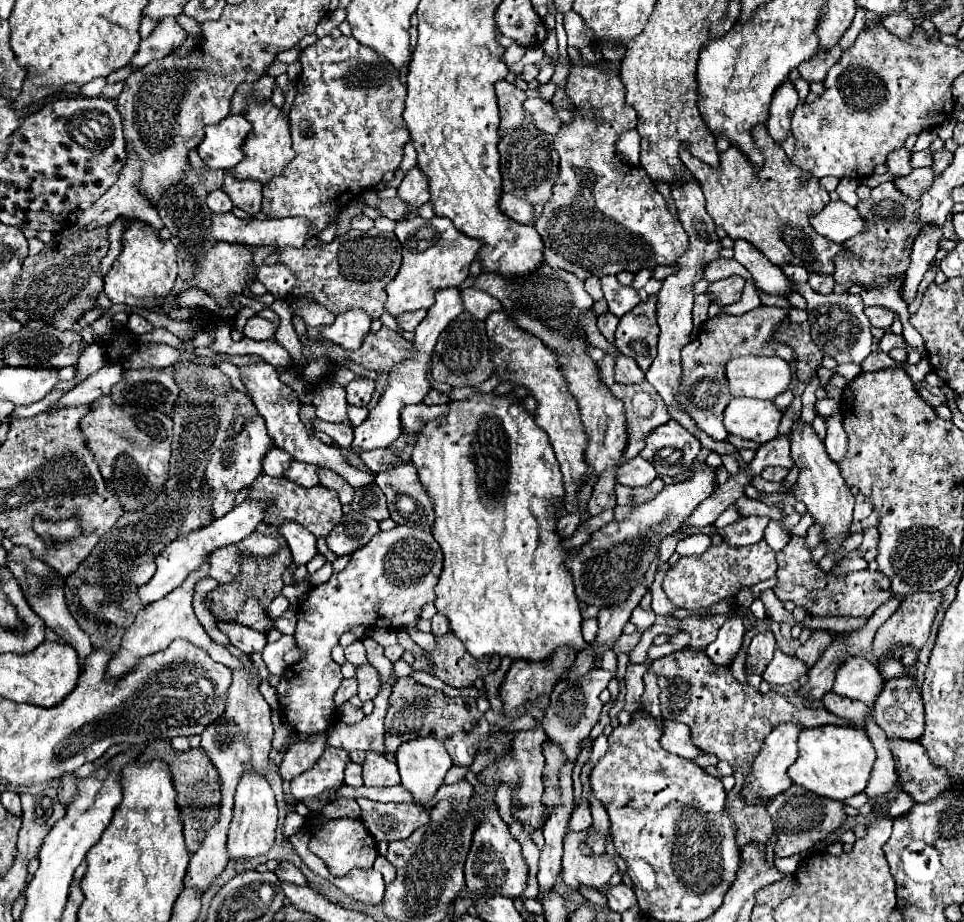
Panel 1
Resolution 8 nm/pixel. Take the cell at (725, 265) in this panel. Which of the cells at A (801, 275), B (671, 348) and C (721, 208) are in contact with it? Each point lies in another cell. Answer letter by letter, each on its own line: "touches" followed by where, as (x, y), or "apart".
A: apart
B: touches (709, 265)
C: apart

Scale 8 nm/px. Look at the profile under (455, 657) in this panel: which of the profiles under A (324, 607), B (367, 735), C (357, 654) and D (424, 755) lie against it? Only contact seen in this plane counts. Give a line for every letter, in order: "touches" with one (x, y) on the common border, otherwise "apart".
A: touches (436, 646)
B: apart
C: apart
D: apart

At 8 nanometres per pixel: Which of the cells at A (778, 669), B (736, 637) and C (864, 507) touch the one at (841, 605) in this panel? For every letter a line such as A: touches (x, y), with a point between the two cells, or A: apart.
A: apart
B: apart
C: apart

